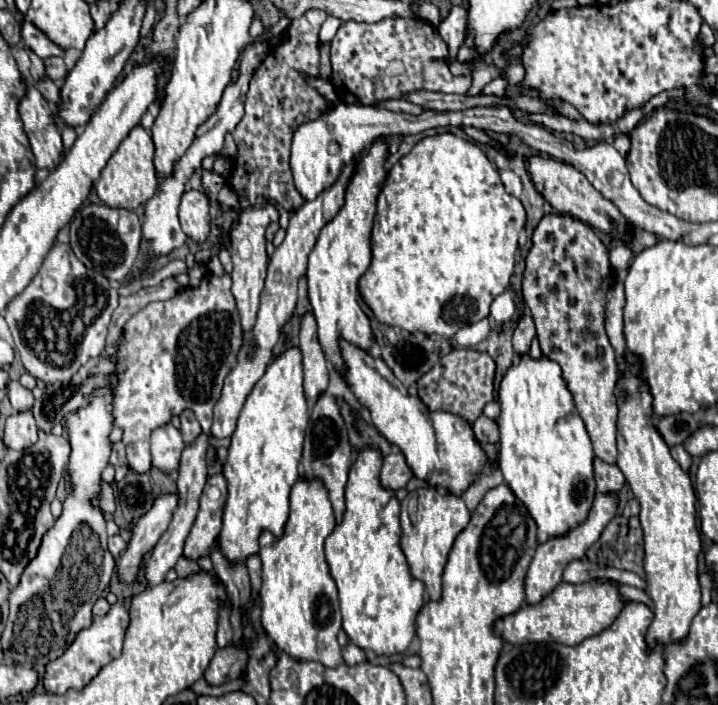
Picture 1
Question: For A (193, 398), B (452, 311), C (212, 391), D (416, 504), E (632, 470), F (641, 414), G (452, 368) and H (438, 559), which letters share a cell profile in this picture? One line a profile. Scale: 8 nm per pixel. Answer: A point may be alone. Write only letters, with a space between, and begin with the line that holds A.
A C
B
D H
E F
G

